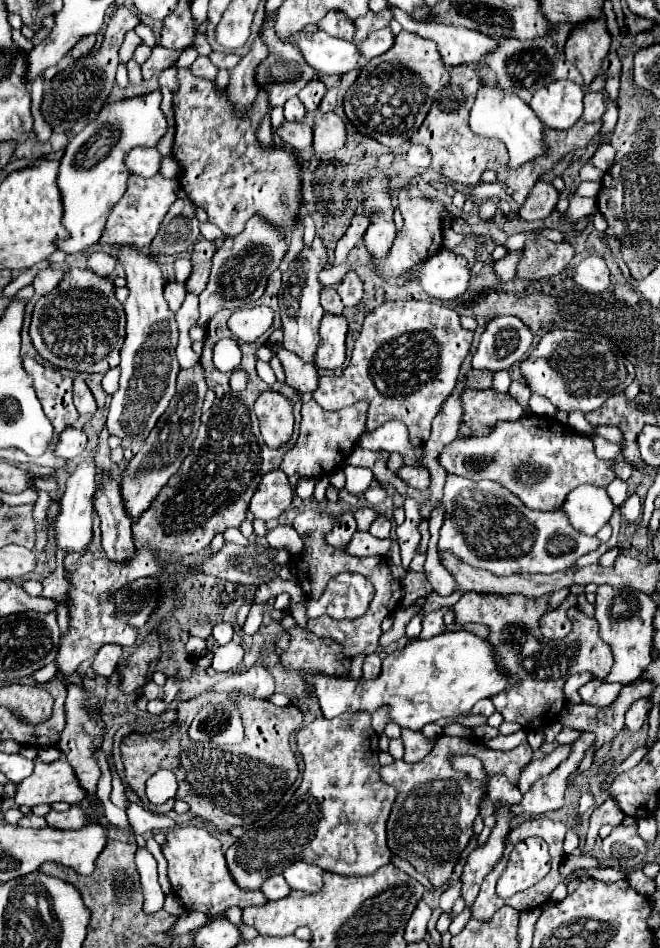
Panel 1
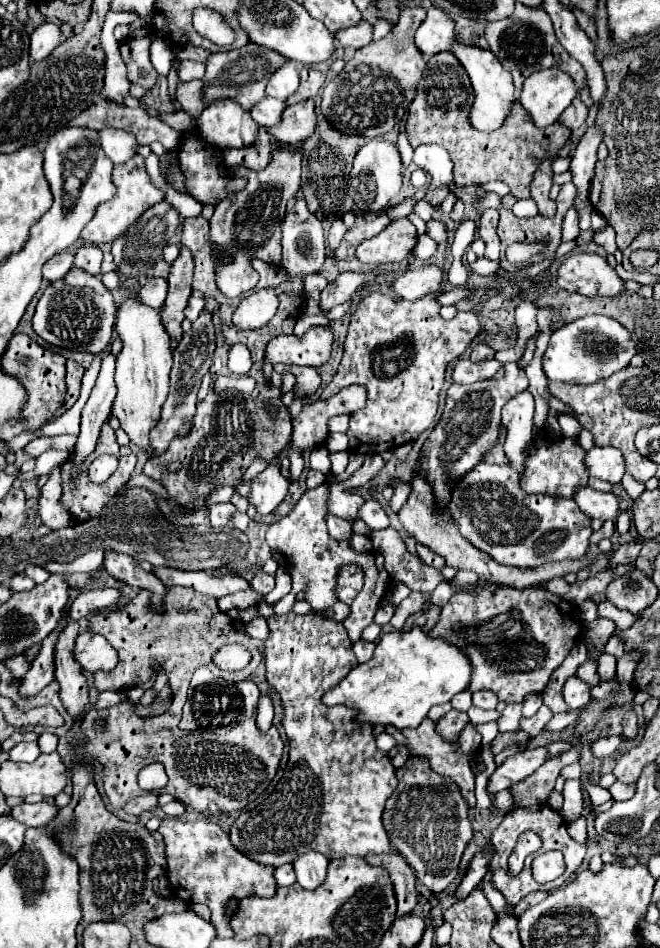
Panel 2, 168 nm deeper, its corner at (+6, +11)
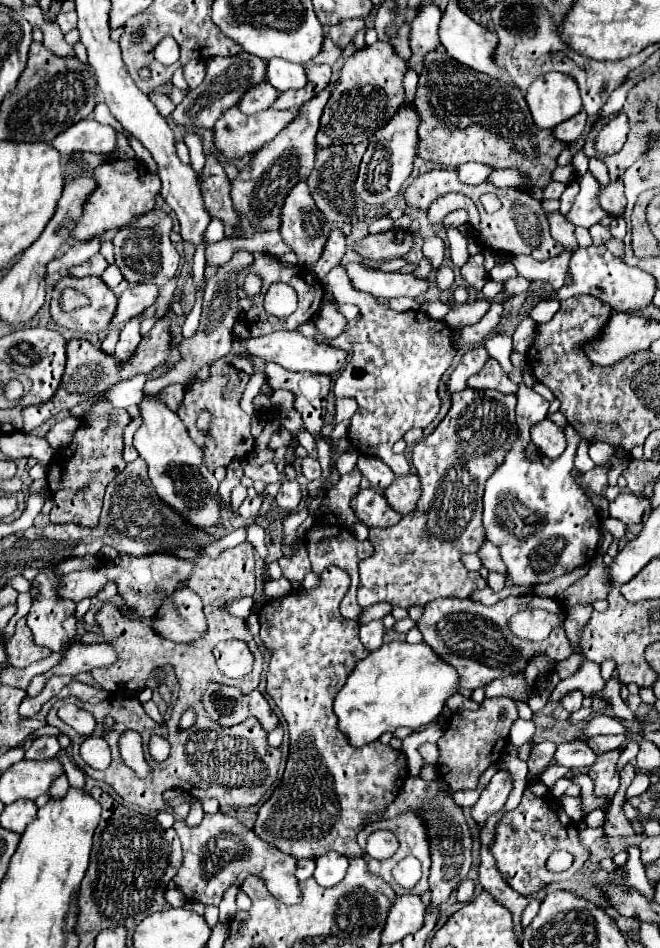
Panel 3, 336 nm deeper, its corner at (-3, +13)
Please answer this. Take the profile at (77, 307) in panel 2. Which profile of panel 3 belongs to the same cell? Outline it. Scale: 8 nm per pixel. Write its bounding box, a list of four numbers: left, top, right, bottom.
[50,276,116,332]

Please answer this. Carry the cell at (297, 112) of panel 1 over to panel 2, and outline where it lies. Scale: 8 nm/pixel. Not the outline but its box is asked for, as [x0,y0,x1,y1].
[267,60,299,100]

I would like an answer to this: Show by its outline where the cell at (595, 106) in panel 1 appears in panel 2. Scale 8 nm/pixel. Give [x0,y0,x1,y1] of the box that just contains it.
[559,96,589,130]

